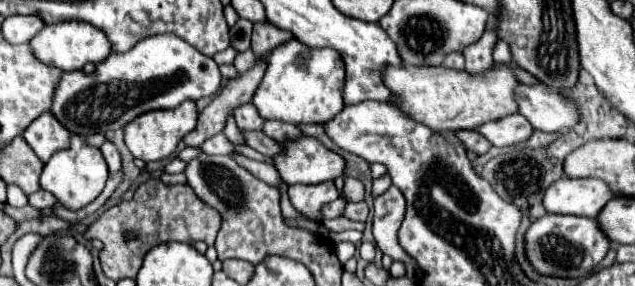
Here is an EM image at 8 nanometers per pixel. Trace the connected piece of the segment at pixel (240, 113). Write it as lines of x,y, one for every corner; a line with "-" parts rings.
243,104
235,110
235,122
237,128
243,132
253,132
253,130
263,130
263,118
259,118
257,110
251,104

